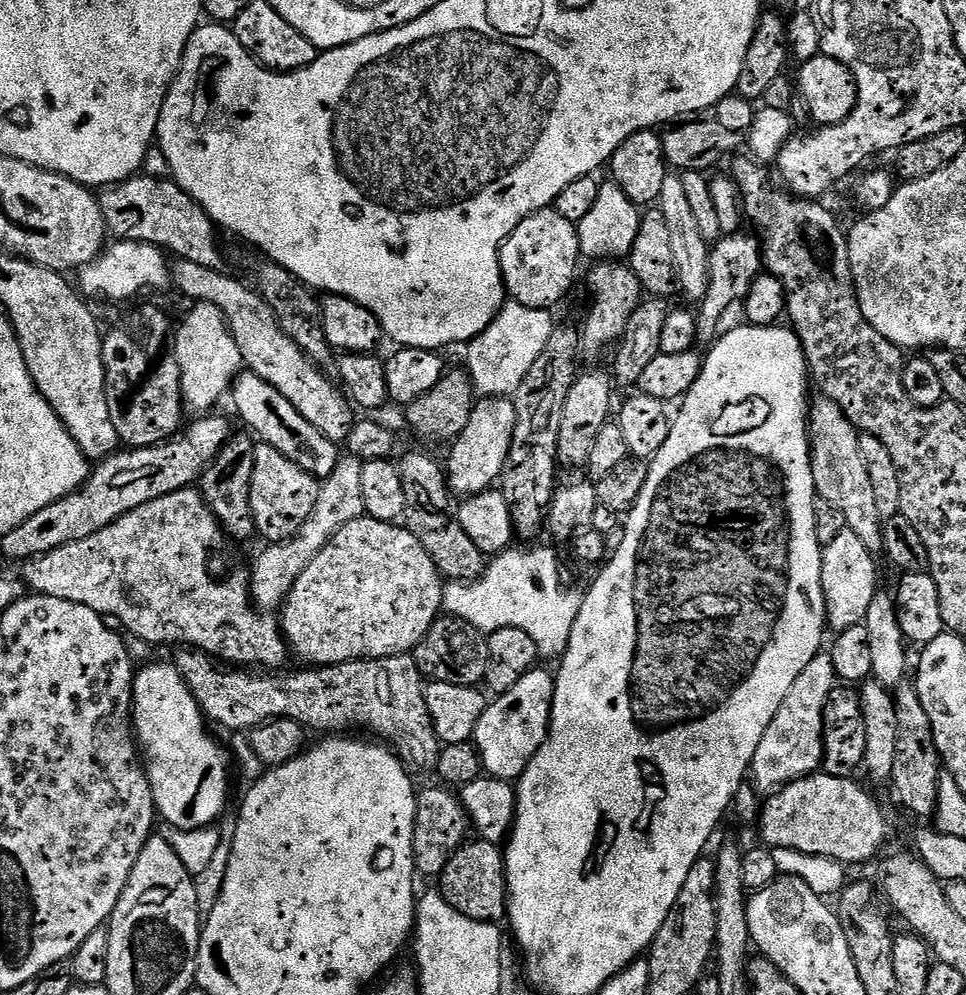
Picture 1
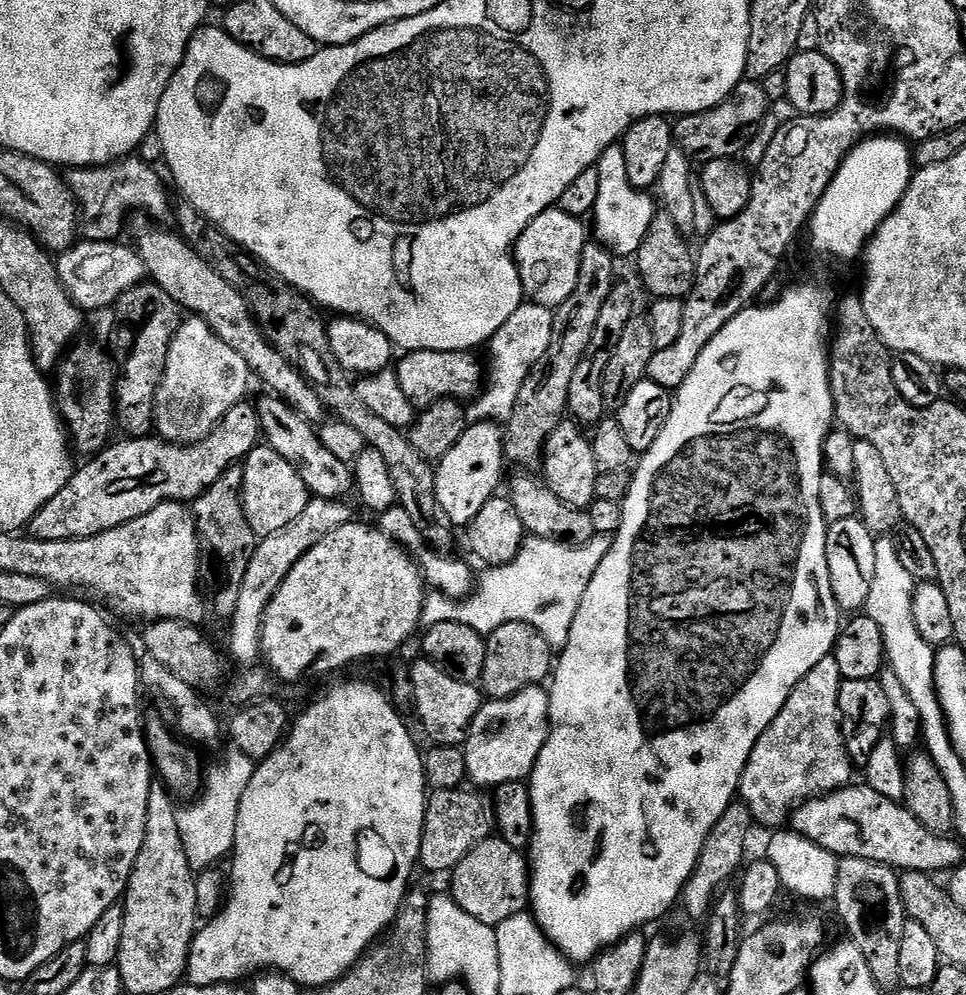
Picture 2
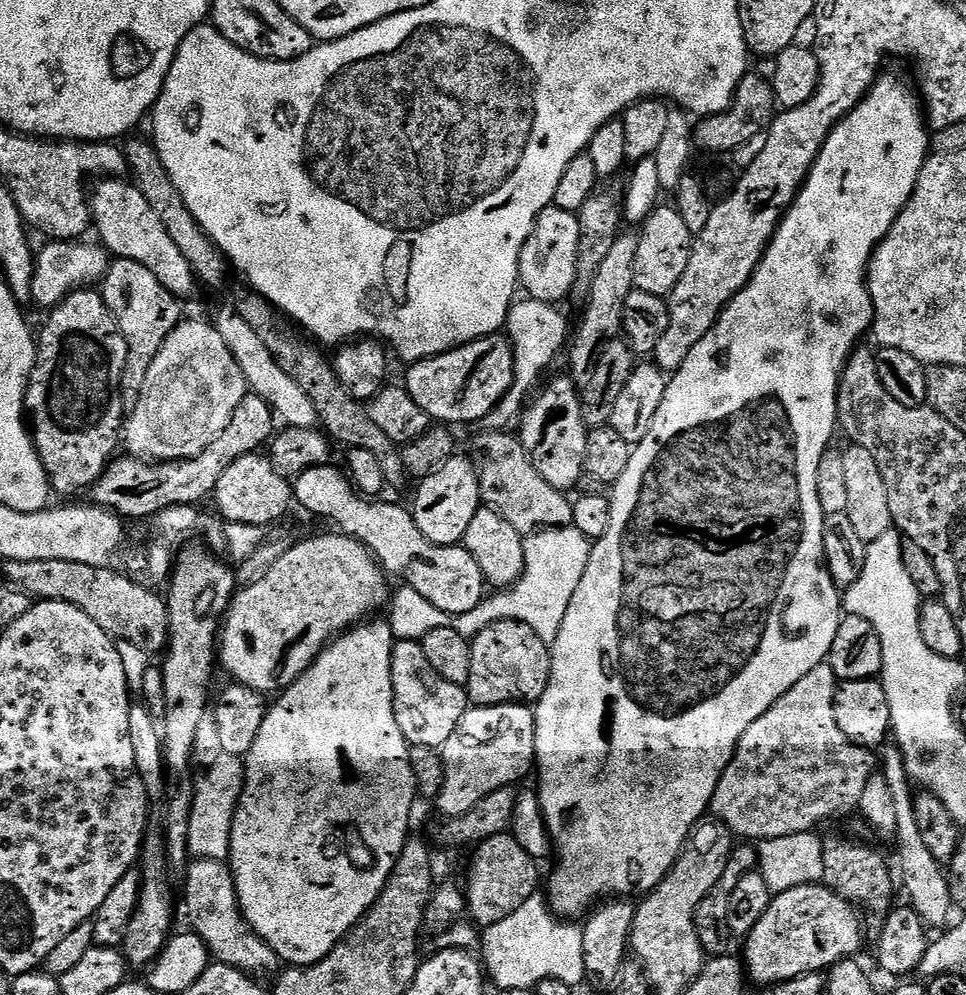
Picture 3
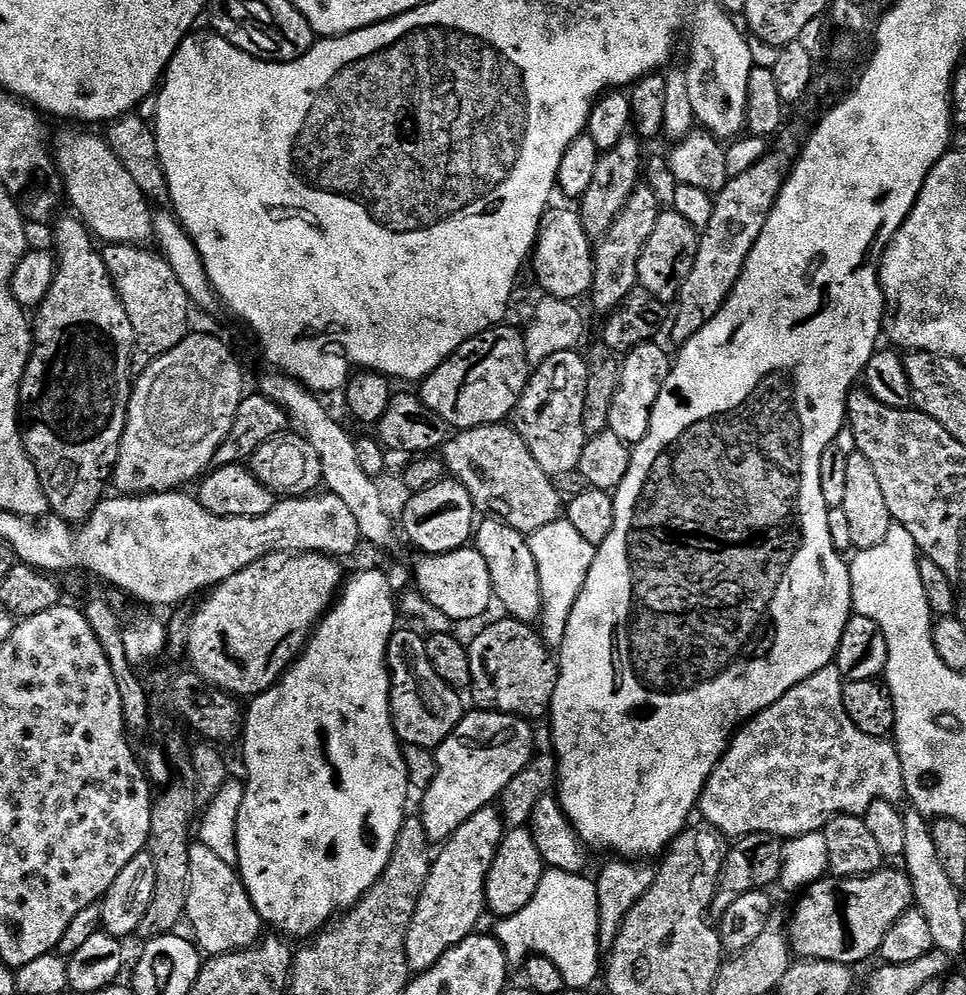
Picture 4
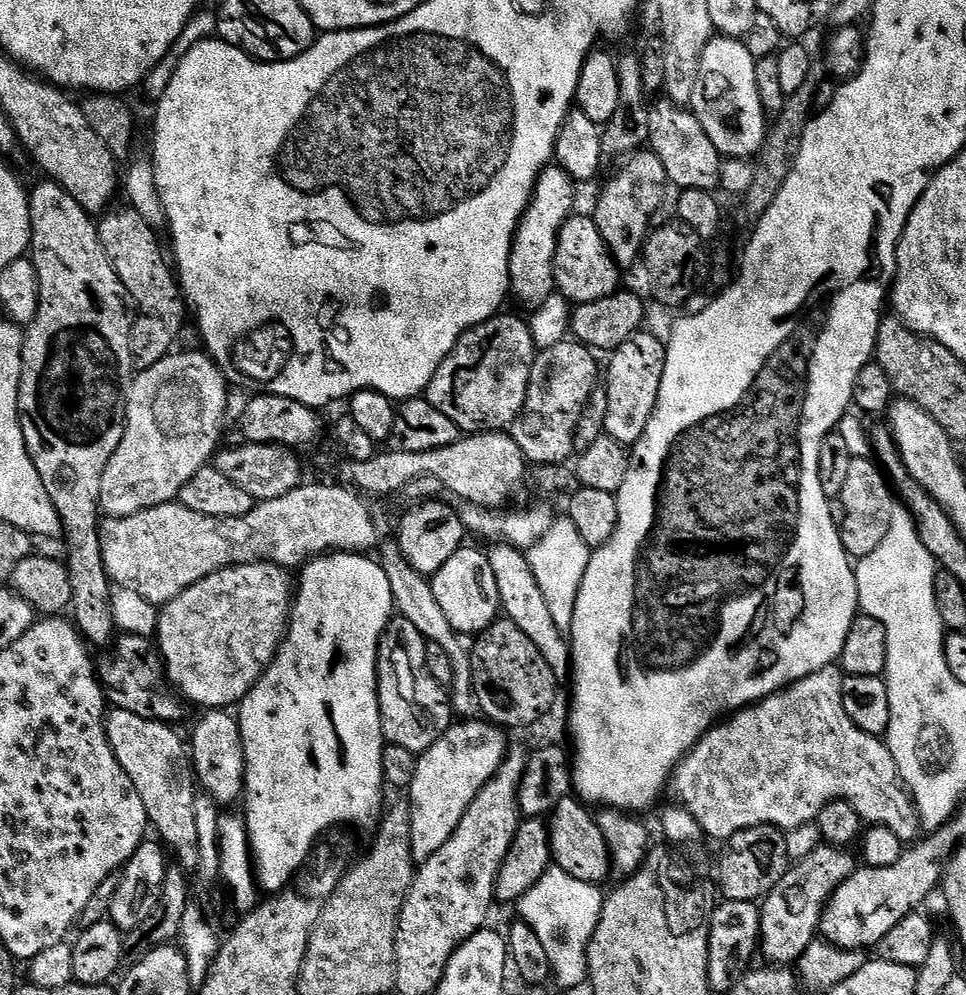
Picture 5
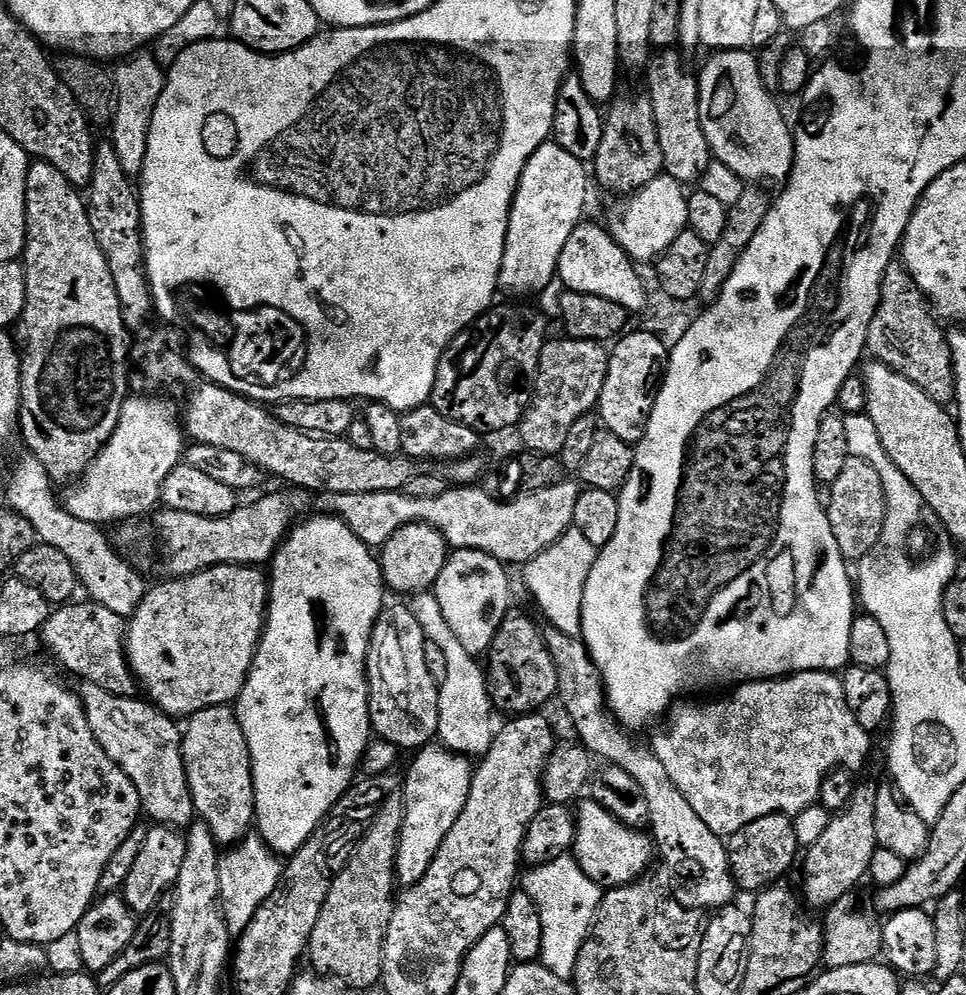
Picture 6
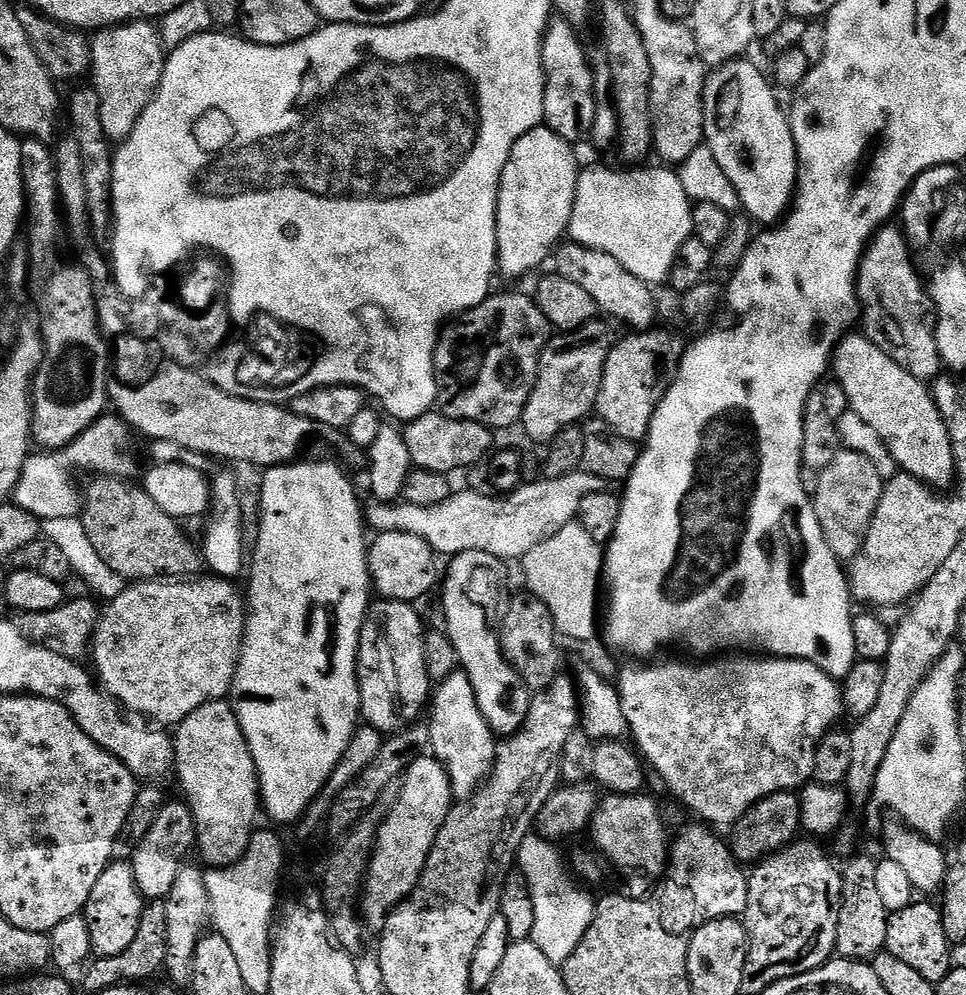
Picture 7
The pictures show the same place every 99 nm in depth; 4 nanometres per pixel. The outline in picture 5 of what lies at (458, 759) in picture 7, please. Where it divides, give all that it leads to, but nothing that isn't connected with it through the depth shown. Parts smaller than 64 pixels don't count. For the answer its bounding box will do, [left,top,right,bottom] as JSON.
[378,543,478,718]

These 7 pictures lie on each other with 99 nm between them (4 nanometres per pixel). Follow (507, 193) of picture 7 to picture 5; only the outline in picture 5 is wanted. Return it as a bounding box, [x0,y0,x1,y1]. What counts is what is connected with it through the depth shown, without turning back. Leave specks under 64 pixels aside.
[508,164,574,308]

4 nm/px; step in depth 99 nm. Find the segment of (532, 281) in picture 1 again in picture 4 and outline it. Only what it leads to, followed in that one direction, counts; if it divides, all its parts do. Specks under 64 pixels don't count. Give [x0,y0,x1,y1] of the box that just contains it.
[530,207,594,301]

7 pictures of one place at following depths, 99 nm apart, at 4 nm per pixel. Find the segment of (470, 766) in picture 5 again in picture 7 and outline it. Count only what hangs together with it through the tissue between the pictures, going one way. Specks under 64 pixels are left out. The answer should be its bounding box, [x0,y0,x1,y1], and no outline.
[362,754,454,929]

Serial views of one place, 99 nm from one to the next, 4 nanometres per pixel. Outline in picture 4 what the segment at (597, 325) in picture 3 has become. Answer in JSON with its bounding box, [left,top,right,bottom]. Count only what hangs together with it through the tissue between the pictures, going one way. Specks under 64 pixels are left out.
[590,186,662,314]

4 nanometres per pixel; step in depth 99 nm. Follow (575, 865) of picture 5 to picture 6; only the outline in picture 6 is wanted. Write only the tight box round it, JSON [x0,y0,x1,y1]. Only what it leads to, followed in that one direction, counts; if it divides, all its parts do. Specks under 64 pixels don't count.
[571,798,654,889]

